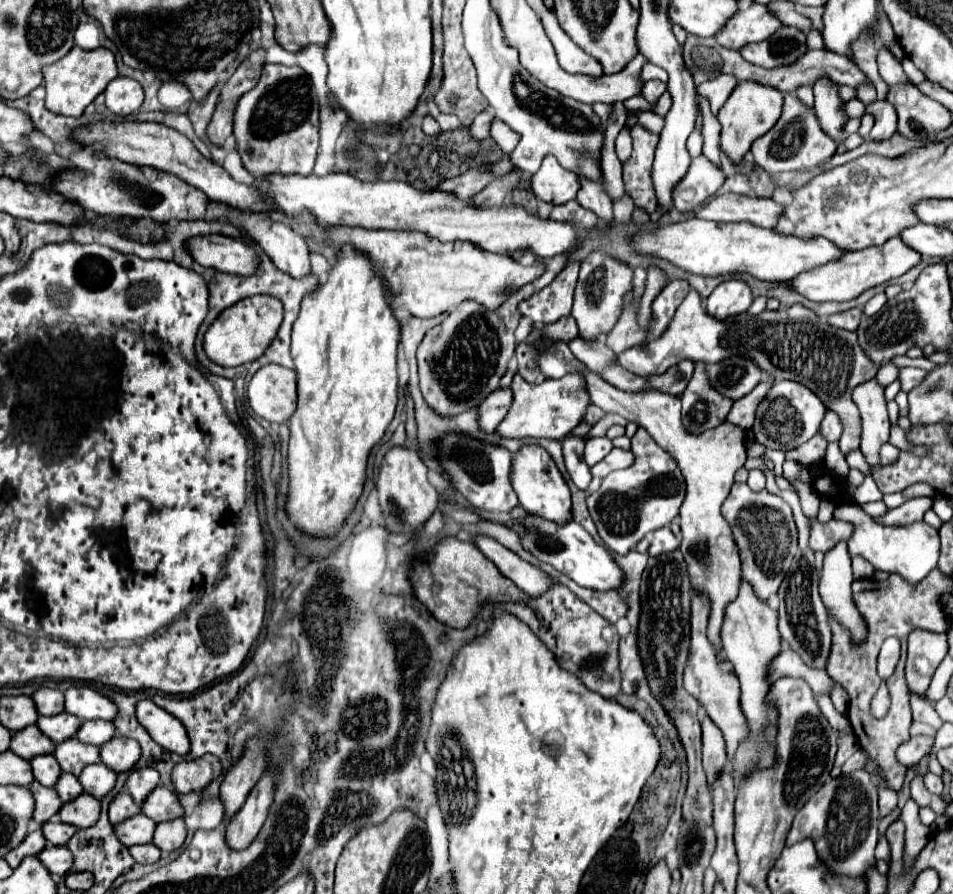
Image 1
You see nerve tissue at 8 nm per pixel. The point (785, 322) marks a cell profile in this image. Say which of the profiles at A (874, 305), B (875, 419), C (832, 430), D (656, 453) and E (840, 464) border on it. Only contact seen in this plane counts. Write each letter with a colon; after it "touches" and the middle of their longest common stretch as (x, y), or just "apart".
A: apart
B: touches (858, 408)
C: touches (840, 421)
D: apart
E: touches (840, 448)

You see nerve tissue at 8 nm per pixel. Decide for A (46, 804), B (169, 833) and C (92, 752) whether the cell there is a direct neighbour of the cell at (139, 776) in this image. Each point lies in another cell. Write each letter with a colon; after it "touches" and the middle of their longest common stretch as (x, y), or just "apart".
A: apart
B: apart
C: apart

